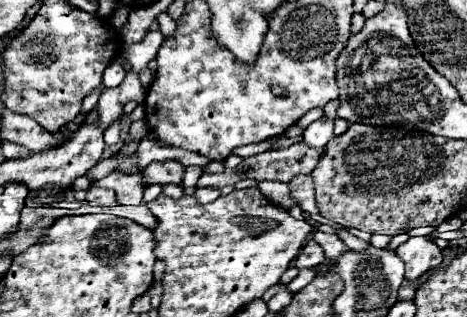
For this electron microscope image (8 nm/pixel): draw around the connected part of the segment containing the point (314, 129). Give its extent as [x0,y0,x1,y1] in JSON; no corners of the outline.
[304,119,334,147]

